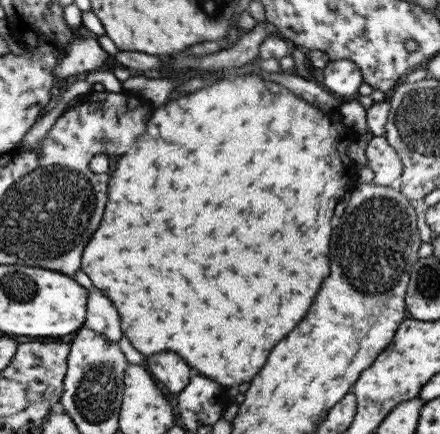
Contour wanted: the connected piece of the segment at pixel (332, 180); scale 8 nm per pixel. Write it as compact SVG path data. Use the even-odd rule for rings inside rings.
M252 73L232 81L214 83L212 87L198 89L158 107L150 117L150 129L147 126L134 147L117 161L116 171L112 173L108 183L108 205L102 223L88 241L82 257L82 271L92 279L94 287L110 297L112 305L120 313L121 329L132 341L132 345L144 356L160 351L176 351L178 355L182 355L182 359L194 363L190 365L192 369L198 369L202 375L226 387L234 387L252 379L266 363L266 357L270 353L268 349L272 349L304 319L322 281L330 273L328 255L334 207L357 183L357 171L354 169L358 167L355 164L352 167L352 159L348 157L348 145L355 138L356 135L344 125L340 116L334 119L326 115L324 119L324 113L318 107L306 103L278 83L252 77ZM334 121L340 121L340 133L336 131Z

